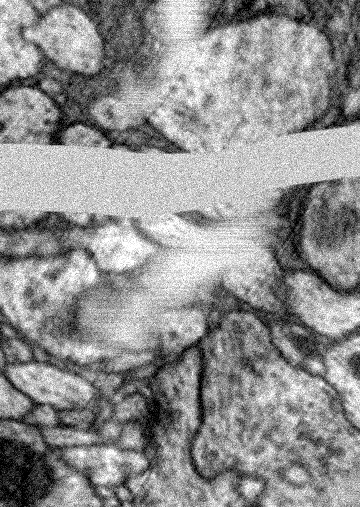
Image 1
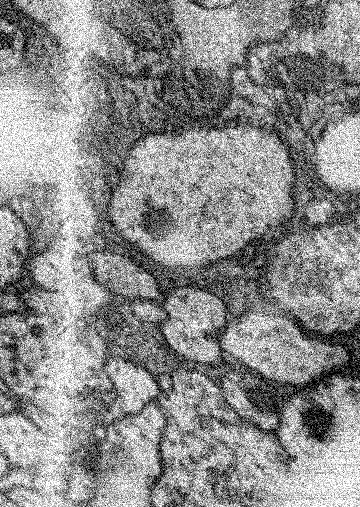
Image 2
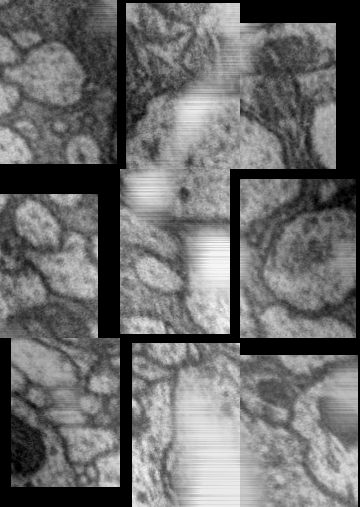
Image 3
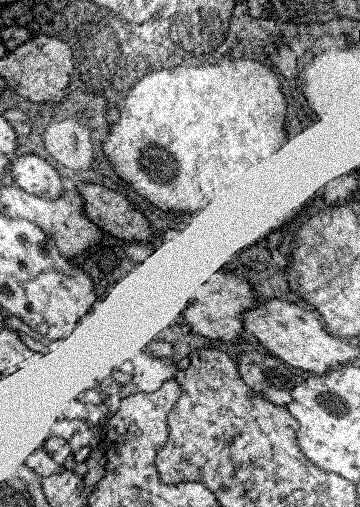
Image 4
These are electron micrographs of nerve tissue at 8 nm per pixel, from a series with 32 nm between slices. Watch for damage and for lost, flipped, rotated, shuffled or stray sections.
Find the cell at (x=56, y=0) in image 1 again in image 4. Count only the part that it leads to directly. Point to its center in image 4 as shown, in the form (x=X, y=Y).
(x=16, y=36)

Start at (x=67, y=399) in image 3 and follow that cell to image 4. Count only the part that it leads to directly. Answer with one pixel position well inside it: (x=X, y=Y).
(x=60, y=450)

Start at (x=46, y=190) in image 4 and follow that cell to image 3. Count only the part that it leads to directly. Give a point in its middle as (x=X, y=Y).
(x=32, y=221)

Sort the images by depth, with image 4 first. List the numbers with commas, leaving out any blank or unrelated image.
4, 2, 1, 3

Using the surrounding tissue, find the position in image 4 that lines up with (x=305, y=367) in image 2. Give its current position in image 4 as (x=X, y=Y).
(x=323, y=359)

